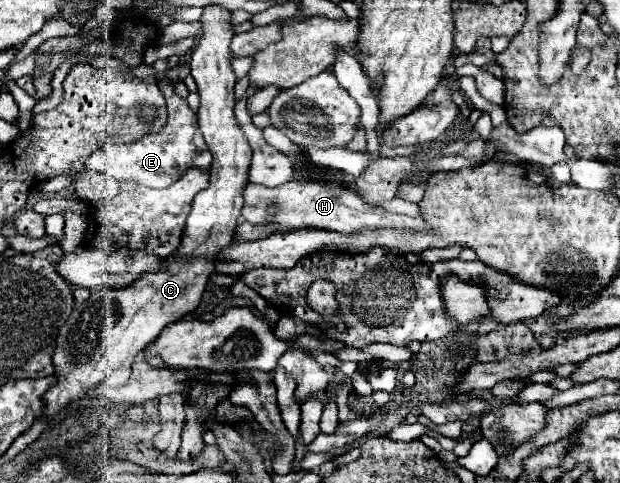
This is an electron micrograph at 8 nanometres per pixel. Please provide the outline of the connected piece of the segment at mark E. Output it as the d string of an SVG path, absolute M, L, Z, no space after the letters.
M169 78L157 80L157 84L167 100L169 110L169 120L163 130L159 134L147 134L133 144L105 144L85 160L87 170L105 172L119 182L137 182L147 188L167 188L181 178L181 172L189 168L209 170L211 152L197 126L197 114L189 108L185 98L179 98L173 92L173 84Z

